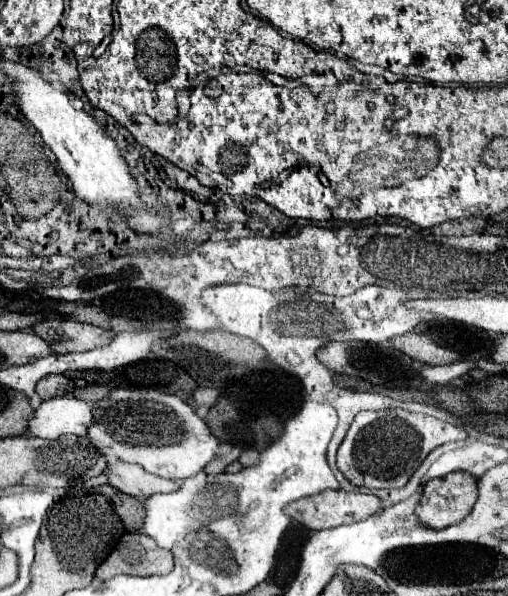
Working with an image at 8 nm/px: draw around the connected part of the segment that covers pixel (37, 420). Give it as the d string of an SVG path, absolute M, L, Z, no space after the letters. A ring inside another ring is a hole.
M53 397L43 401L29 419L27 433L41 439L57 439L61 435L85 435L93 423L91 405L75 397Z

